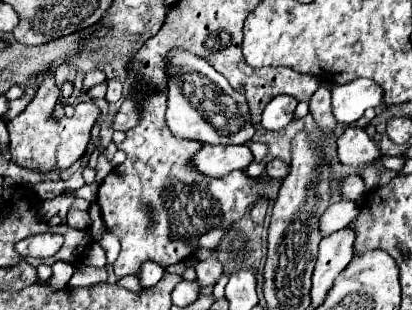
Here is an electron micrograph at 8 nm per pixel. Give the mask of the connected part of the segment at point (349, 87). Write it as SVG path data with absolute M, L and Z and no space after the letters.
M358 78L350 84L332 86L332 114L338 124L352 124L362 118L364 110L382 102L382 90L376 82Z

